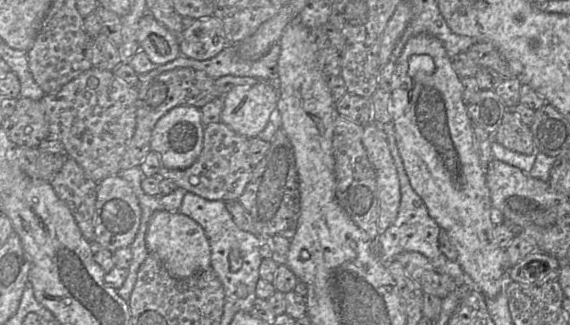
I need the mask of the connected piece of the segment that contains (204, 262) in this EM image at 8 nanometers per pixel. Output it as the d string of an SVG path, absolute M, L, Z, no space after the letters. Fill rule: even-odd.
M159 210L152 214L146 234L149 255L157 257L175 278L185 279L211 267L211 248L203 228L181 213Z

